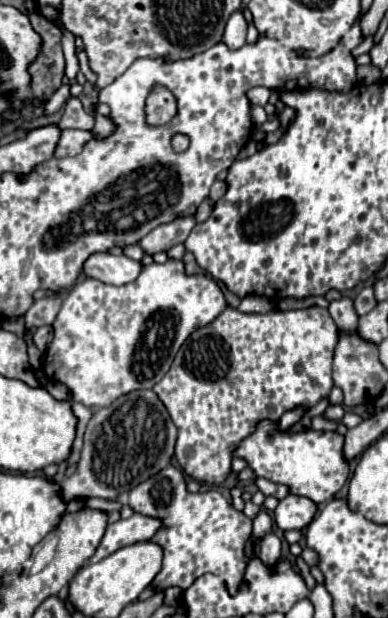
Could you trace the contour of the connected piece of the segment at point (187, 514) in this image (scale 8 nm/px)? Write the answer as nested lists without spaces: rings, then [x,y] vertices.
[[[167,465],[157,475],[129,491],[129,505],[135,509],[135,513],[159,517],[165,523],[165,527],[159,529],[159,533],[155,533],[151,539],[165,551],[163,569],[153,581],[157,591],[165,591],[173,585],[187,589],[191,581],[195,581],[195,577],[203,575],[205,571],[219,571],[231,593],[237,593],[239,585],[243,583],[243,569],[247,565],[243,545],[251,535],[251,519],[233,509],[221,493],[189,493],[185,489],[185,477],[181,469]]]

